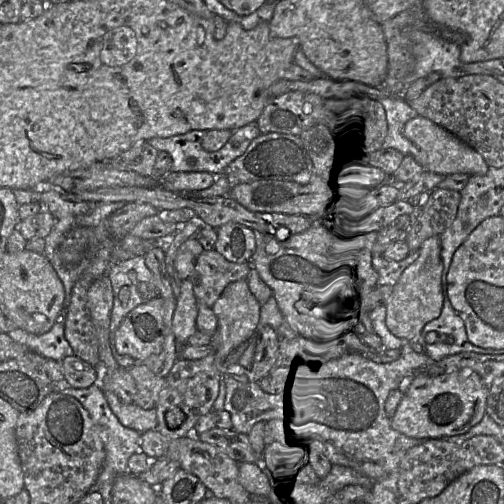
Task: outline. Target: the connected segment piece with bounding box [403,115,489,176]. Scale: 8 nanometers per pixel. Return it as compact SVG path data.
M416 115L404 124L403 135L419 148L420 165L423 170L434 172L442 176L455 173L464 173L469 176L483 176L489 169L483 157L473 148L447 132L444 128L420 115Z

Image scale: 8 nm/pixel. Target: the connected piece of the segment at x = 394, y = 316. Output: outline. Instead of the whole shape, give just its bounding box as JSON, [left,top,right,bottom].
[384,236,443,342]

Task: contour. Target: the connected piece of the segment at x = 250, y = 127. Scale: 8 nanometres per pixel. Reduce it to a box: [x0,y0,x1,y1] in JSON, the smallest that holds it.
[147,123,261,176]

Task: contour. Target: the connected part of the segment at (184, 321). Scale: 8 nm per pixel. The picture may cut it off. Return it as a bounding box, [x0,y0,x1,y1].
[172,279,197,345]

